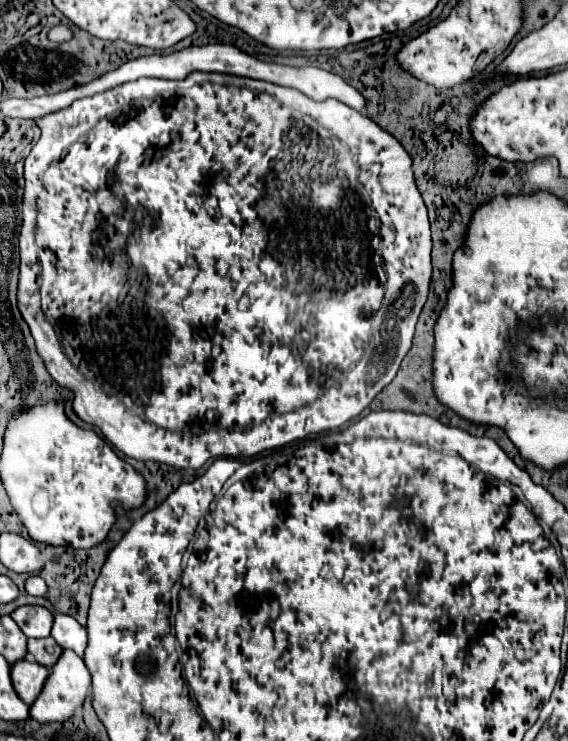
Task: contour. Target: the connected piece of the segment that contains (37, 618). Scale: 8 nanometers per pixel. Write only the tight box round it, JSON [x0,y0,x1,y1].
[10,606,54,638]

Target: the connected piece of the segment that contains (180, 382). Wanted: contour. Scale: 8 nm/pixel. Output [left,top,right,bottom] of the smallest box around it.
[18,72,432,470]

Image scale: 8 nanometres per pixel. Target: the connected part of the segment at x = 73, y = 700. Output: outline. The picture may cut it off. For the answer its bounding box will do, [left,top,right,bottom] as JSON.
[30,650,90,722]

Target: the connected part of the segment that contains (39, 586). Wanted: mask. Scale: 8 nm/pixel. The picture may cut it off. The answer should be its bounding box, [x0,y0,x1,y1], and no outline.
[24,576,46,596]

